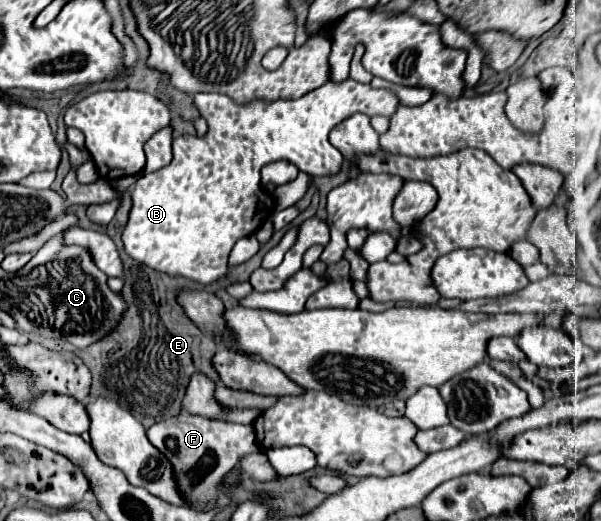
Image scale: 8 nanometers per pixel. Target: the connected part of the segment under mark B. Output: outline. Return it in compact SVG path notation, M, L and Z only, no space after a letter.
M344 79L340 83L328 81L320 89L314 89L300 99L288 101L252 101L246 105L236 105L226 95L218 93L196 93L194 101L200 115L208 123L206 135L176 137L172 141L172 163L154 173L144 173L134 183L134 189L130 189L132 209L122 231L122 243L126 253L138 263L154 267L166 275L198 281L202 285L210 285L212 281L224 277L228 271L228 255L234 243L246 235L252 235L252 231L256 231L272 215L274 197L270 193L266 195L260 183L260 169L266 163L286 159L308 175L336 175L342 167L342 157L338 157L338 149L330 145L328 133L354 113L364 113L368 117L392 117L400 105L392 91L374 89L354 79Z

